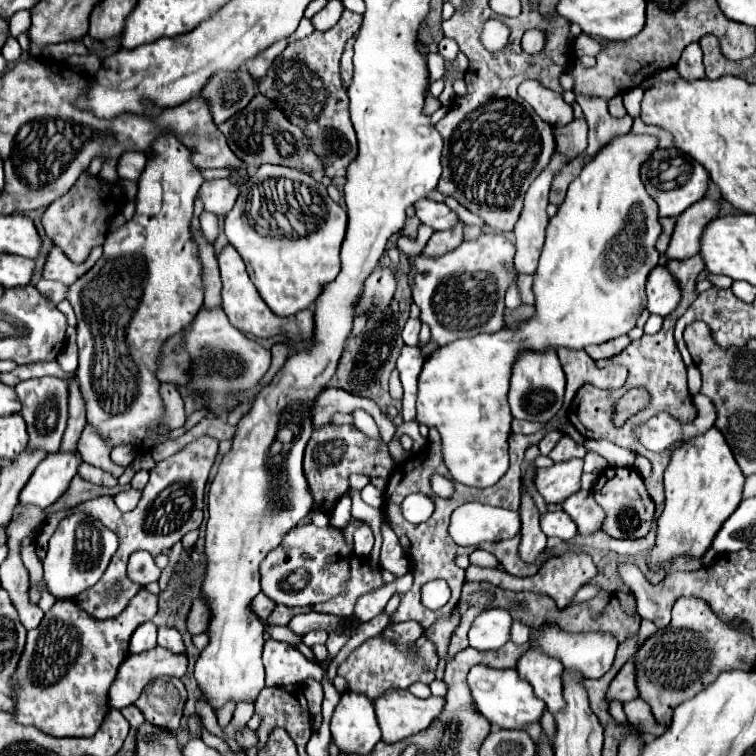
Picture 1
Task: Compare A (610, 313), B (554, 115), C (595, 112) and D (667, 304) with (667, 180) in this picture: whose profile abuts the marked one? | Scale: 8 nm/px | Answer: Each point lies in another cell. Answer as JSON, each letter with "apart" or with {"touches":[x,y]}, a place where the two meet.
{"A":{"touches":[645,186]},"B":"apart","C":"apart","D":"apart"}

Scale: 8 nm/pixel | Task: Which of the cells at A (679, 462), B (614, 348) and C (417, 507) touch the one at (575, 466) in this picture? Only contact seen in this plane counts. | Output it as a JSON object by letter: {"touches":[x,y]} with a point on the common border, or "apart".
{"A":"apart","B":"apart","C":"apart"}

